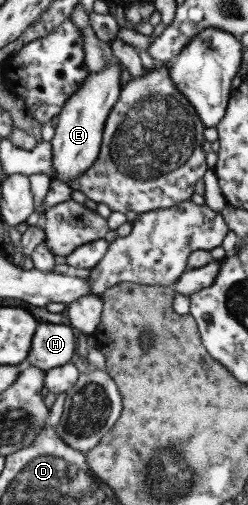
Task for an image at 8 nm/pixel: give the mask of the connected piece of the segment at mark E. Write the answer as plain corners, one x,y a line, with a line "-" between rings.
114,57
100,72
90,72
81,87
63,104
58,114
55,135
50,141
53,146
54,179
66,182
81,177
99,159
104,125
123,87
120,82
121,66
120,59

